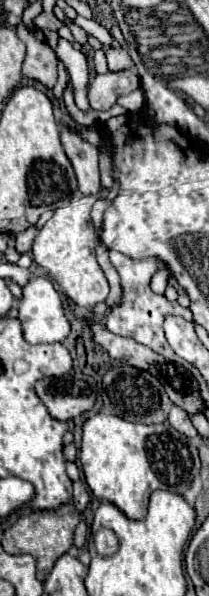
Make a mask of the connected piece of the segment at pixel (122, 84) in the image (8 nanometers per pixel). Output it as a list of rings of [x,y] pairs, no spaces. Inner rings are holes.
[[[134,69],[96,75],[88,85],[90,107],[96,111],[108,111],[120,95],[126,95],[138,87],[140,87],[140,81]]]

